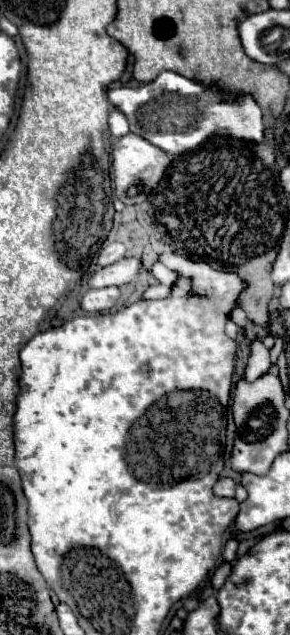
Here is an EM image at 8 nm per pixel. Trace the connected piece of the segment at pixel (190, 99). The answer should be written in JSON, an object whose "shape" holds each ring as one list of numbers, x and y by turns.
{"shape":[[163,71,155,81,137,89,111,89,109,103,125,113,129,129,133,133,145,137,149,143,161,147,169,155,183,155,187,151,193,151,213,135,227,135,255,143,263,139,261,109,251,95,229,101,229,95,225,91,189,81,173,71]]}

